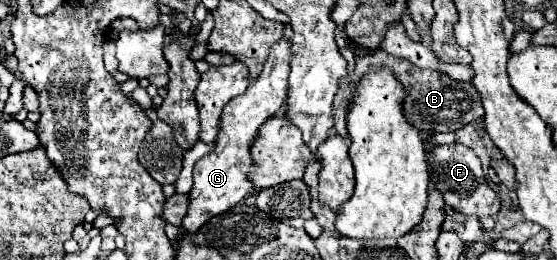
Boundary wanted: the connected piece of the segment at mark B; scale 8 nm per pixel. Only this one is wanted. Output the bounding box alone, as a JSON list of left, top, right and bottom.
[333,50,485,136]

